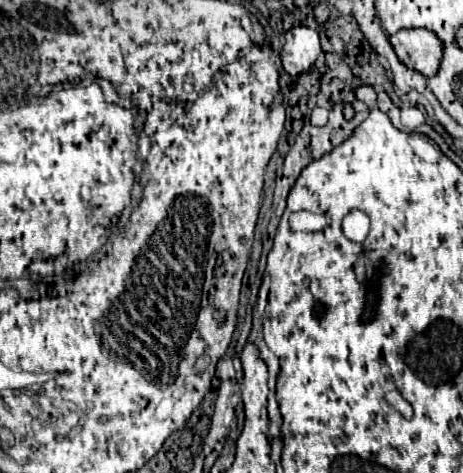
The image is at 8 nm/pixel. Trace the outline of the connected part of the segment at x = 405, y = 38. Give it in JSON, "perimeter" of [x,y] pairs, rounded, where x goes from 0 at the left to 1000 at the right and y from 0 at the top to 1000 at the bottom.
{"perimeter":[[[870,61],[844,74],[857,121],[888,146],[901,146],[918,163],[935,163],[948,150],[957,125],[957,91],[927,61]]]}

